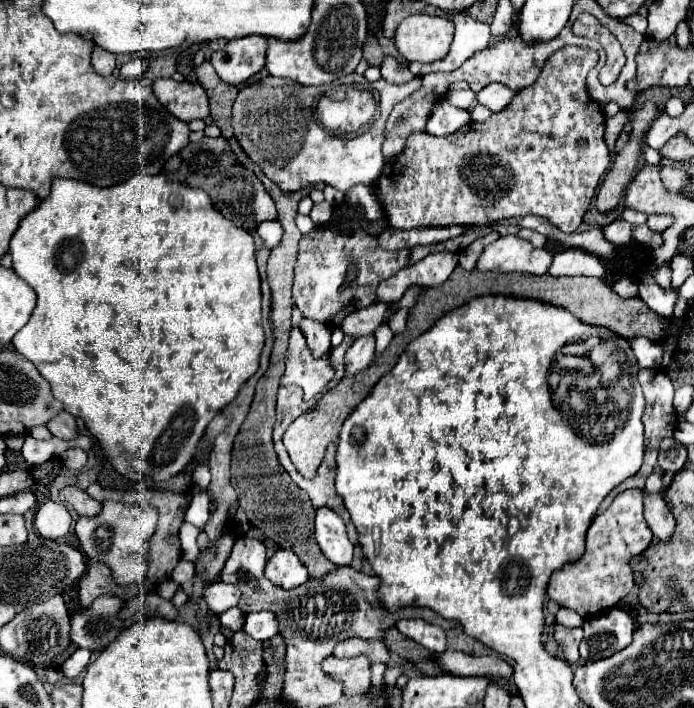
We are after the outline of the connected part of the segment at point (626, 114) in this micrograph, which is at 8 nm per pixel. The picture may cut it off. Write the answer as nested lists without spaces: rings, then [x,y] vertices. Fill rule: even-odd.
[[[620,109],[614,117],[610,117],[610,119],[606,121],[606,145],[608,145],[610,151],[614,151],[616,139],[618,139],[618,135],[622,133],[624,125],[630,121],[630,115],[632,115],[632,113],[630,113],[628,109]]]

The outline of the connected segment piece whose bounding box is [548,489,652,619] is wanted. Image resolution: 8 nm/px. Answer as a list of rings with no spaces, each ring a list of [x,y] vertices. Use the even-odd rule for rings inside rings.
[[[626,489],[618,493],[610,507],[596,515],[586,533],[586,551],[576,561],[566,563],[562,569],[554,571],[548,583],[548,597],[560,607],[574,609],[584,619],[616,607],[632,591],[632,559],[642,555],[652,541],[650,527],[644,521],[644,493],[640,489]]]

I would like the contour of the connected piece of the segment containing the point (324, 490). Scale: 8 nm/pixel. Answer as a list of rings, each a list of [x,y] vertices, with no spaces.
[[[332,447],[328,449],[328,453],[324,455],[324,461],[322,461],[322,465],[320,465],[318,475],[314,475],[312,479],[300,477],[298,471],[294,469],[294,465],[290,463],[288,455],[280,453],[278,457],[280,457],[282,467],[284,467],[284,469],[290,473],[290,477],[294,479],[294,483],[308,493],[308,497],[310,497],[310,501],[312,501],[312,505],[314,505],[316,509],[322,507],[322,505],[330,507],[332,511],[336,511],[336,513],[344,519],[346,527],[350,527],[348,511],[346,511],[342,499],[340,499],[338,493],[336,493],[336,487],[334,487],[334,477],[336,477],[336,471],[334,471],[334,469],[336,469],[336,449],[332,449]]]

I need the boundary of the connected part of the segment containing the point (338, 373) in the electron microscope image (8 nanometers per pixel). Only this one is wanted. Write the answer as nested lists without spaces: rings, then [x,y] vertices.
[[[344,337],[344,341],[336,347],[336,349],[332,349],[330,351],[330,365],[334,367],[334,377],[331,382],[327,386],[327,390],[334,387],[338,382],[342,379],[342,367],[344,367],[344,353],[346,353],[346,347],[350,347],[350,343],[352,343],[352,339],[350,337]]]

